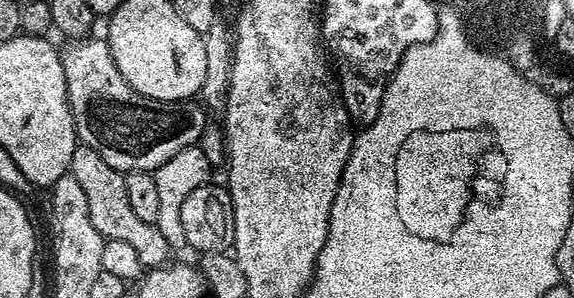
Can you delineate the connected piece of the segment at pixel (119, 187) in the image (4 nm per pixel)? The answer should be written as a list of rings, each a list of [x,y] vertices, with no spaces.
[[[76,145],[69,171],[73,178],[81,183],[85,191],[85,201],[89,204],[89,220],[93,220],[93,228],[104,240],[122,240],[129,244],[141,256],[141,264],[145,268],[158,268],[172,257],[173,251],[166,242],[165,236],[158,230],[156,223],[137,220],[137,212],[129,204],[129,192],[125,192],[124,171],[113,168],[93,148]]]

